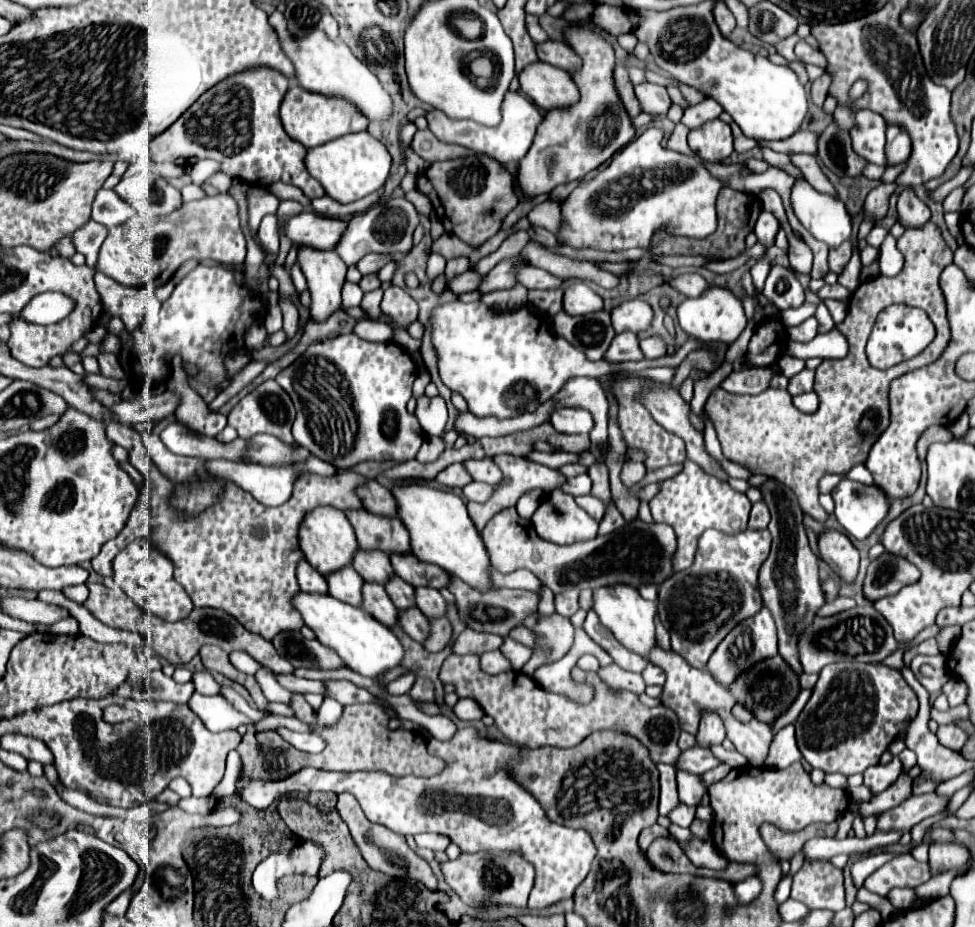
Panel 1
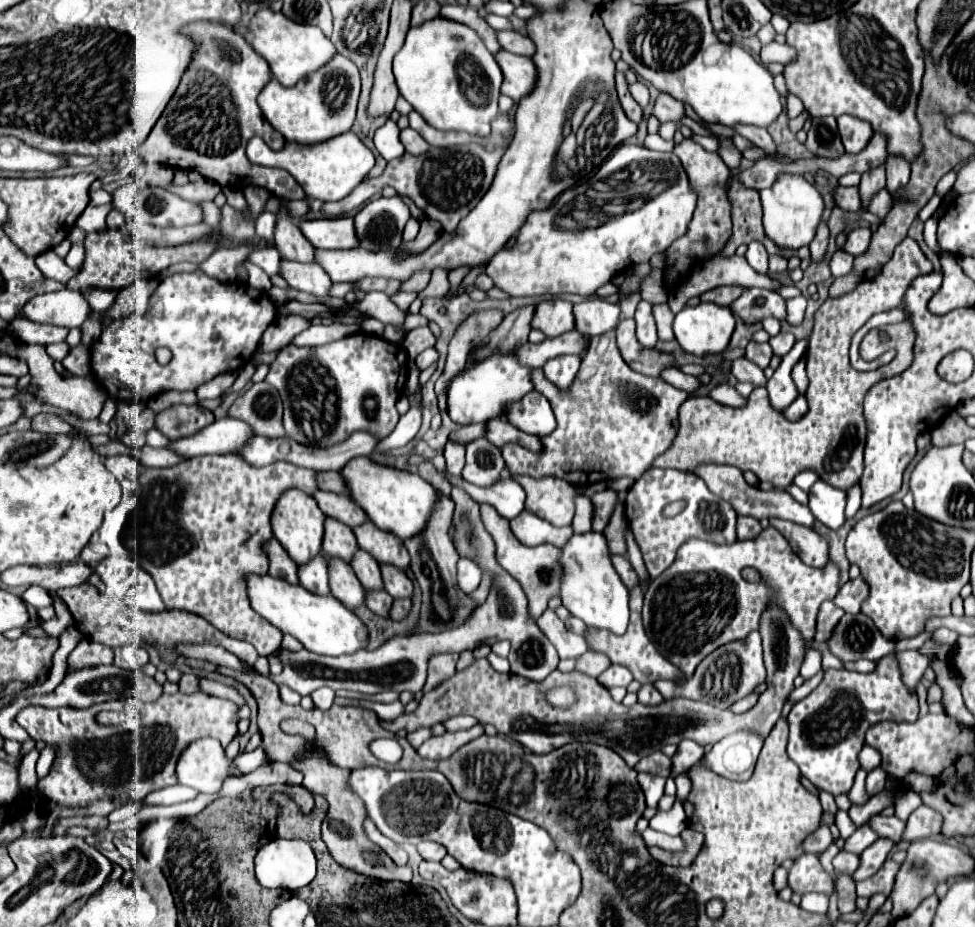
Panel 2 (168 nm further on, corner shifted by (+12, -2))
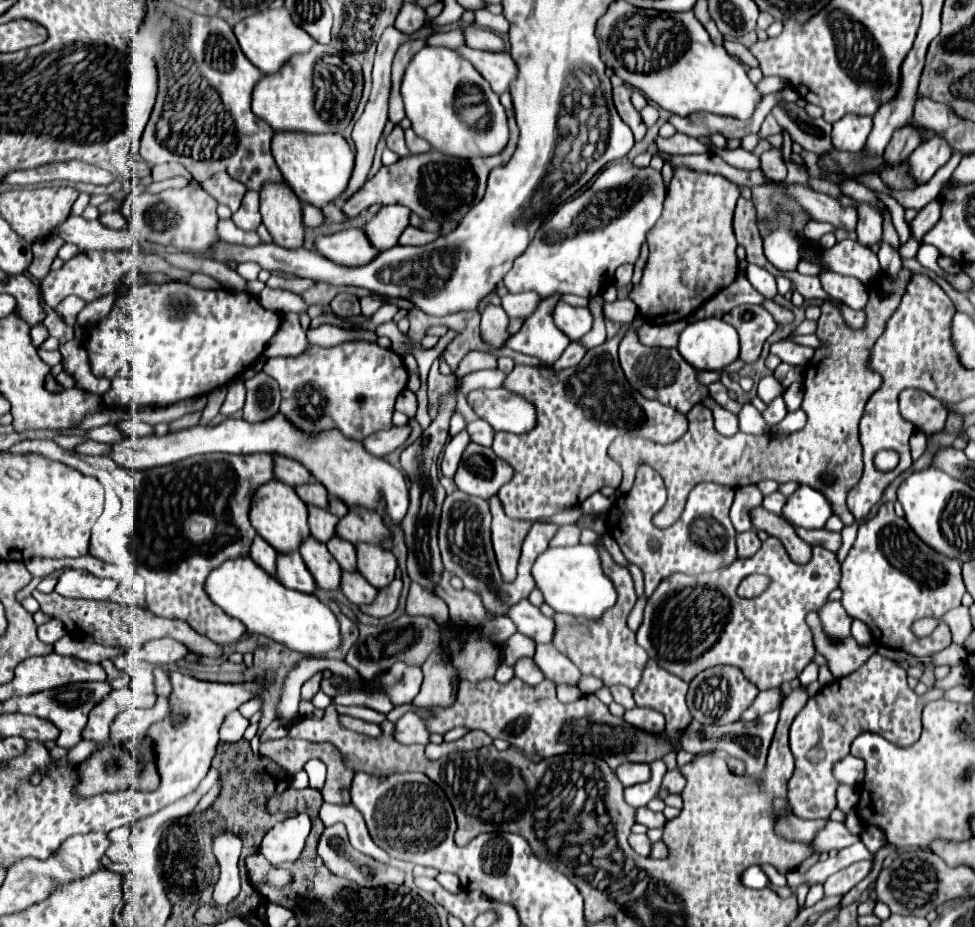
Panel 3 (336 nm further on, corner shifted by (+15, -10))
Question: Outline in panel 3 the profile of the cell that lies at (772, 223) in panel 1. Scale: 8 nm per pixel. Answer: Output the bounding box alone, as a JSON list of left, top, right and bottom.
[746,265,778,299]

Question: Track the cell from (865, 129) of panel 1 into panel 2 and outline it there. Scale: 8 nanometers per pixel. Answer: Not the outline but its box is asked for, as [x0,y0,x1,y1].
[837,115,873,153]

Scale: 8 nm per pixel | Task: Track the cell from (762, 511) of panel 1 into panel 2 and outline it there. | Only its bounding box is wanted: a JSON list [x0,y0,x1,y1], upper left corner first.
[737,515,761,539]

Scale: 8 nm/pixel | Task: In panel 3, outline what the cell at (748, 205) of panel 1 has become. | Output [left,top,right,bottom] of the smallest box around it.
[734,199,784,275]

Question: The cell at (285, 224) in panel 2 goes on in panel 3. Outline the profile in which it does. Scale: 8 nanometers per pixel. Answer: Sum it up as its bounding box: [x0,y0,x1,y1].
[260,183,304,249]

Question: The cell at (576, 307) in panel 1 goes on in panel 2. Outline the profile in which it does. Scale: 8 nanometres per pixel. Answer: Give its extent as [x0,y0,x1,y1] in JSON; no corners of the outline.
[531,297,575,337]

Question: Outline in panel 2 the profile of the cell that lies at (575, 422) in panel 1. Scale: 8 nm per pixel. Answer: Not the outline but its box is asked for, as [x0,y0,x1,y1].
[505,391,557,437]

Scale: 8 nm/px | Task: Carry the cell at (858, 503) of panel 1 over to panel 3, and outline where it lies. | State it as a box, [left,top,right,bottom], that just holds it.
[782,487,832,529]

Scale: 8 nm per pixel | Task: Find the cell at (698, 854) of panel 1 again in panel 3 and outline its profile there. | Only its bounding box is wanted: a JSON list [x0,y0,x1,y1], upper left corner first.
[630,835,650,855]

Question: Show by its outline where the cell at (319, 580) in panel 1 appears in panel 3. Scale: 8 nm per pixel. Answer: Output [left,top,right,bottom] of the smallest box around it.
[250,535,276,575]

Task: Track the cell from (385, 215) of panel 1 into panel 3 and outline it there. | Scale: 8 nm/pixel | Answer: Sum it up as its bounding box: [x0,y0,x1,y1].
[364,205,412,251]

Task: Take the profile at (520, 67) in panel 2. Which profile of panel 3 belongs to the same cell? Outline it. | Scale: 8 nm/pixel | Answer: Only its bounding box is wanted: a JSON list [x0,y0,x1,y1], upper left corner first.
[458,45,516,95]

